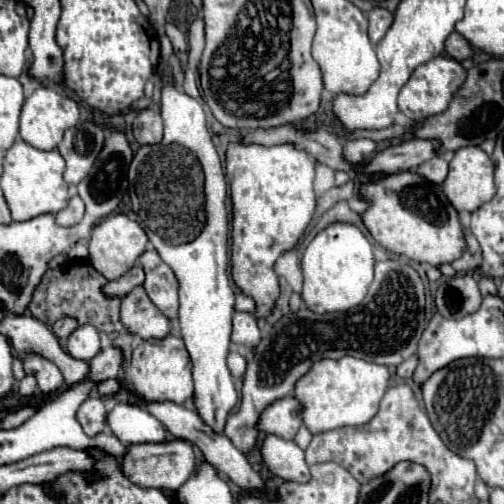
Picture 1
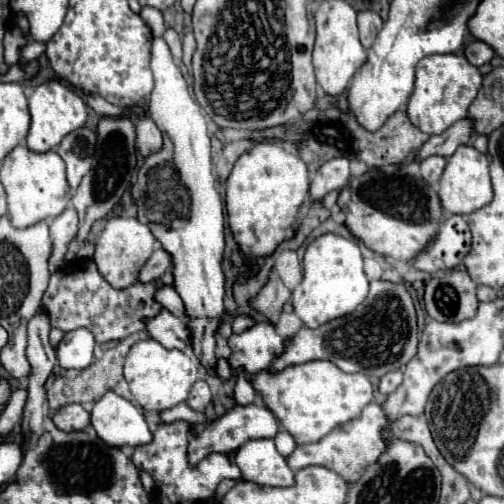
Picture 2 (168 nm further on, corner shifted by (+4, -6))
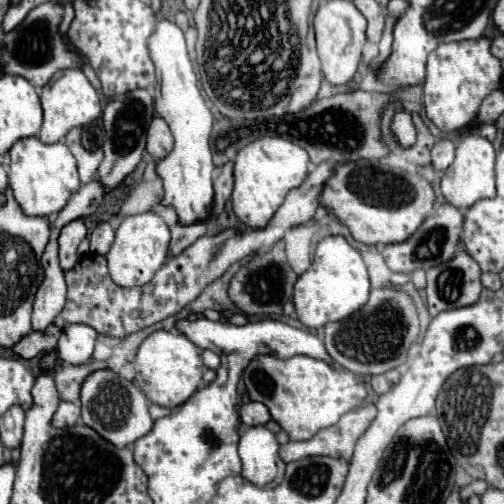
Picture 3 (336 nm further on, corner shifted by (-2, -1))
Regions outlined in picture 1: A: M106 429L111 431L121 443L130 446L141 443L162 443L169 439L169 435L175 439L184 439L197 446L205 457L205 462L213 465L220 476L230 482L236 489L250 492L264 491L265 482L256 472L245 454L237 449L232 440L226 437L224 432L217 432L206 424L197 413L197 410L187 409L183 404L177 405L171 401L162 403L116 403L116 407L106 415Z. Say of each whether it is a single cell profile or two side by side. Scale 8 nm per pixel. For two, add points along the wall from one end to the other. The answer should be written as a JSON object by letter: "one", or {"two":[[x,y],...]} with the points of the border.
{"A":{"two":[[144,404],[144,407],[161,424],[168,435]]}}

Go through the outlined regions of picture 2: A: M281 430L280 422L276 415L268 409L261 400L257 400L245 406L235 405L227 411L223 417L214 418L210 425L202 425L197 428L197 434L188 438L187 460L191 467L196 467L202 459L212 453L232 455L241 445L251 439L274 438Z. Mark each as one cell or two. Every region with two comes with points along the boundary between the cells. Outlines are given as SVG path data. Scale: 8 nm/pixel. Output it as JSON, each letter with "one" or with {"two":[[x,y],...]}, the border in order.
{"A":"one"}

